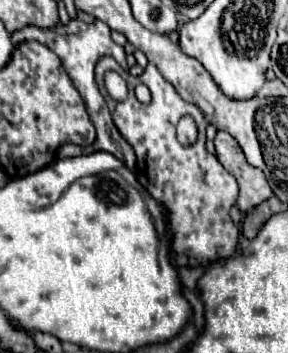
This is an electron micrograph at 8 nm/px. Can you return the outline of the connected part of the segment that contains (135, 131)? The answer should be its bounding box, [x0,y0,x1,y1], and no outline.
[96,57,240,267]

